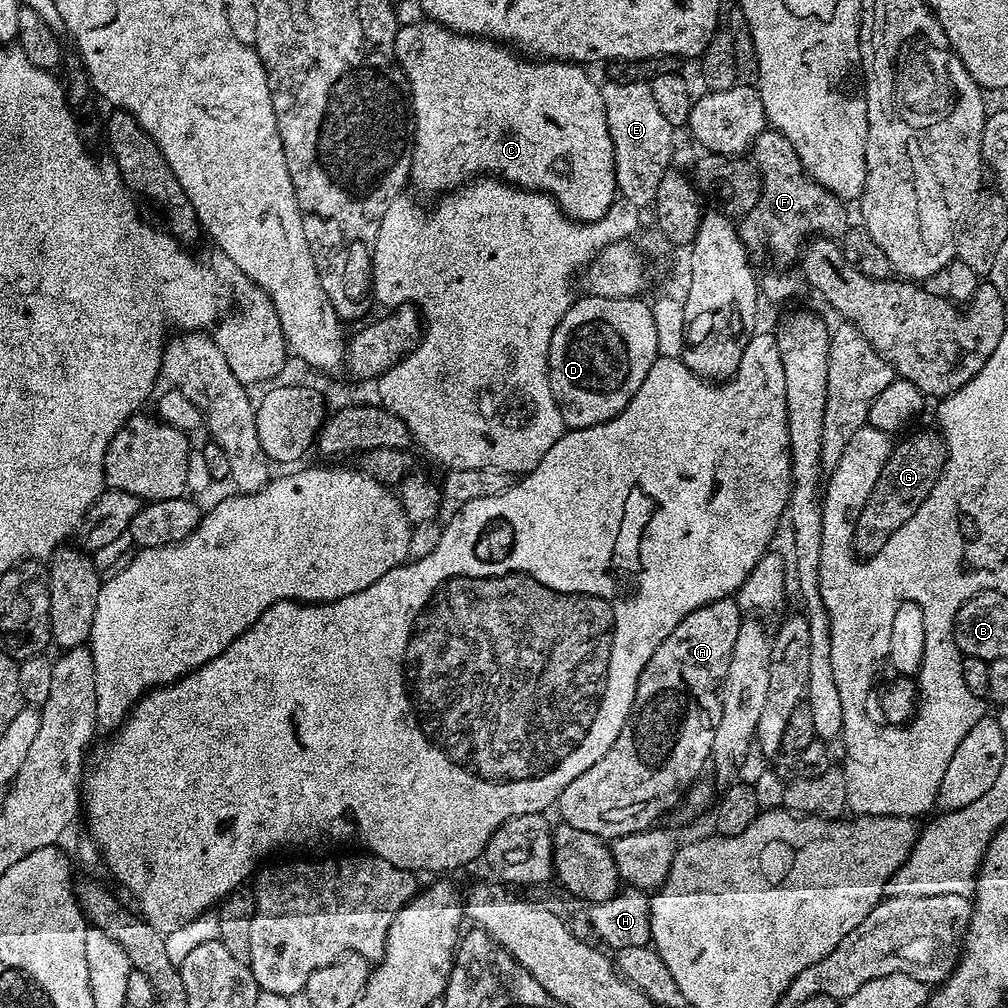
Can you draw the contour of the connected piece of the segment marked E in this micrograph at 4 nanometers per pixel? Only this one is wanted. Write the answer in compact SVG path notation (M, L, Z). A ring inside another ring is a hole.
M616 82L600 84L602 102L606 106L606 126L614 146L616 191L637 210L651 205L658 194L658 182L670 171L672 136L674 129L654 103L651 87L644 82Z

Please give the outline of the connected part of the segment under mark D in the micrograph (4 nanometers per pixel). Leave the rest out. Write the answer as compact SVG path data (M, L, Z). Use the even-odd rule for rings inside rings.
M587 294L573 299L570 310L564 311L562 322L558 322L558 326L552 335L550 342L550 350L548 351L548 377L550 378L550 390L554 394L554 402L556 403L556 411L562 414L565 429L589 428L595 424L601 424L607 420L612 420L620 413L623 408L630 402L630 398L634 398L634 394L638 394L638 386L642 386L642 382L646 382L646 374L650 374L650 366L654 366L654 362L660 356L658 350L658 333L654 327L654 314L651 307L647 303L643 304L643 299L629 298L619 300L618 298L598 298Z

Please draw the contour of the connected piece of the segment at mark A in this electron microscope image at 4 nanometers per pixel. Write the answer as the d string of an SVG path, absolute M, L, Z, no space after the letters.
M729 598L718 602L710 602L690 614L686 614L686 618L682 618L682 622L678 622L678 626L674 626L674 630L670 630L670 638L666 638L666 642L662 642L662 646L658 646L658 650L654 650L654 658L650 658L650 662L646 662L646 666L638 678L638 690L634 694L632 713L628 716L626 726L622 726L622 734L618 734L614 746L610 746L610 750L606 750L606 754L602 758L598 758L598 762L594 762L594 766L590 766L590 770L582 770L582 774L578 774L578 778L574 778L574 782L570 782L570 786L566 786L566 790L562 790L558 801L558 809L560 808L559 819L563 823L569 824L574 830L586 830L586 834L594 834L605 842L611 842L626 834L647 832L659 821L656 820L659 816L666 815L672 807L673 811L683 801L688 789L697 780L701 779L703 772L700 771L703 770L704 764L706 768L712 754L714 734L718 722L722 718L720 698L724 679L730 670L730 654L734 654L734 641L738 638L741 619L742 613L739 603L735 599Z

